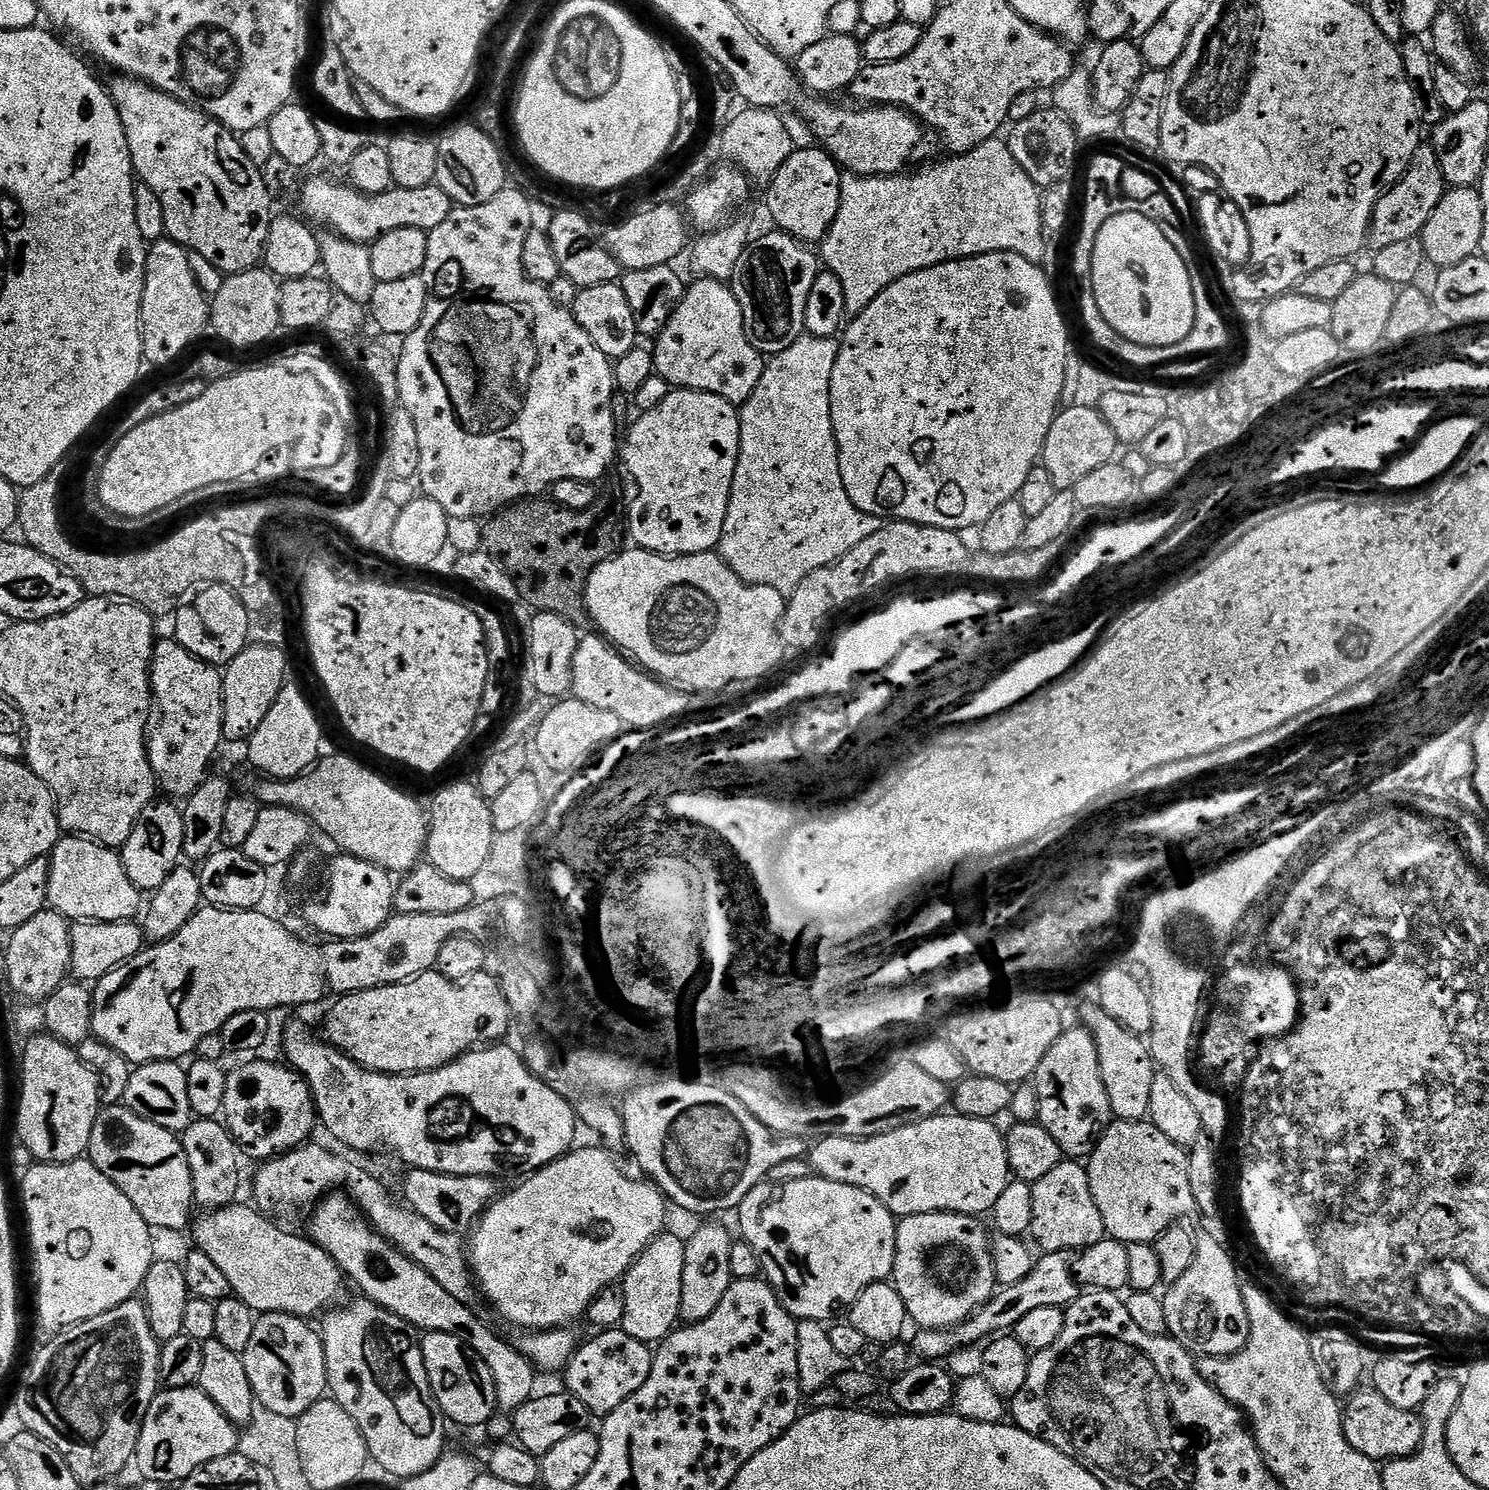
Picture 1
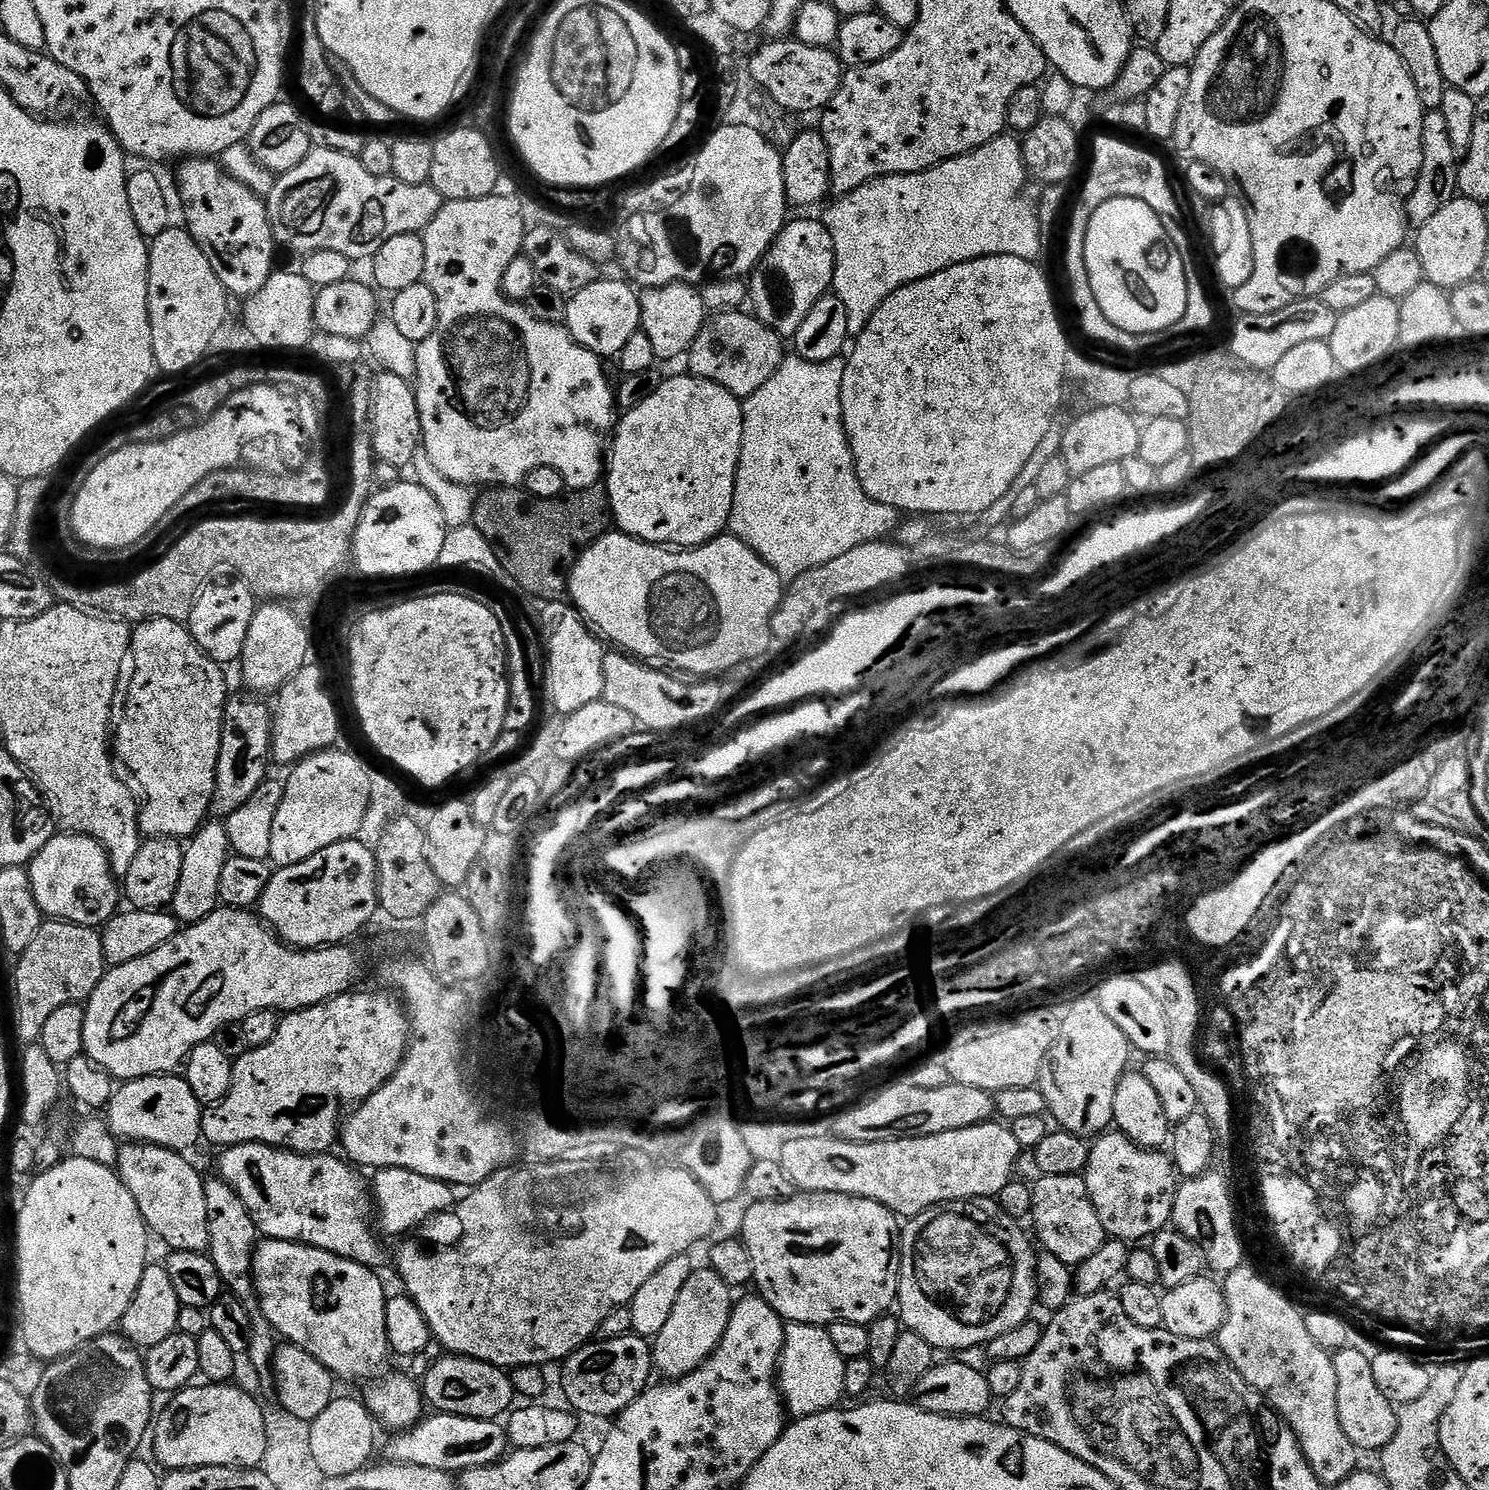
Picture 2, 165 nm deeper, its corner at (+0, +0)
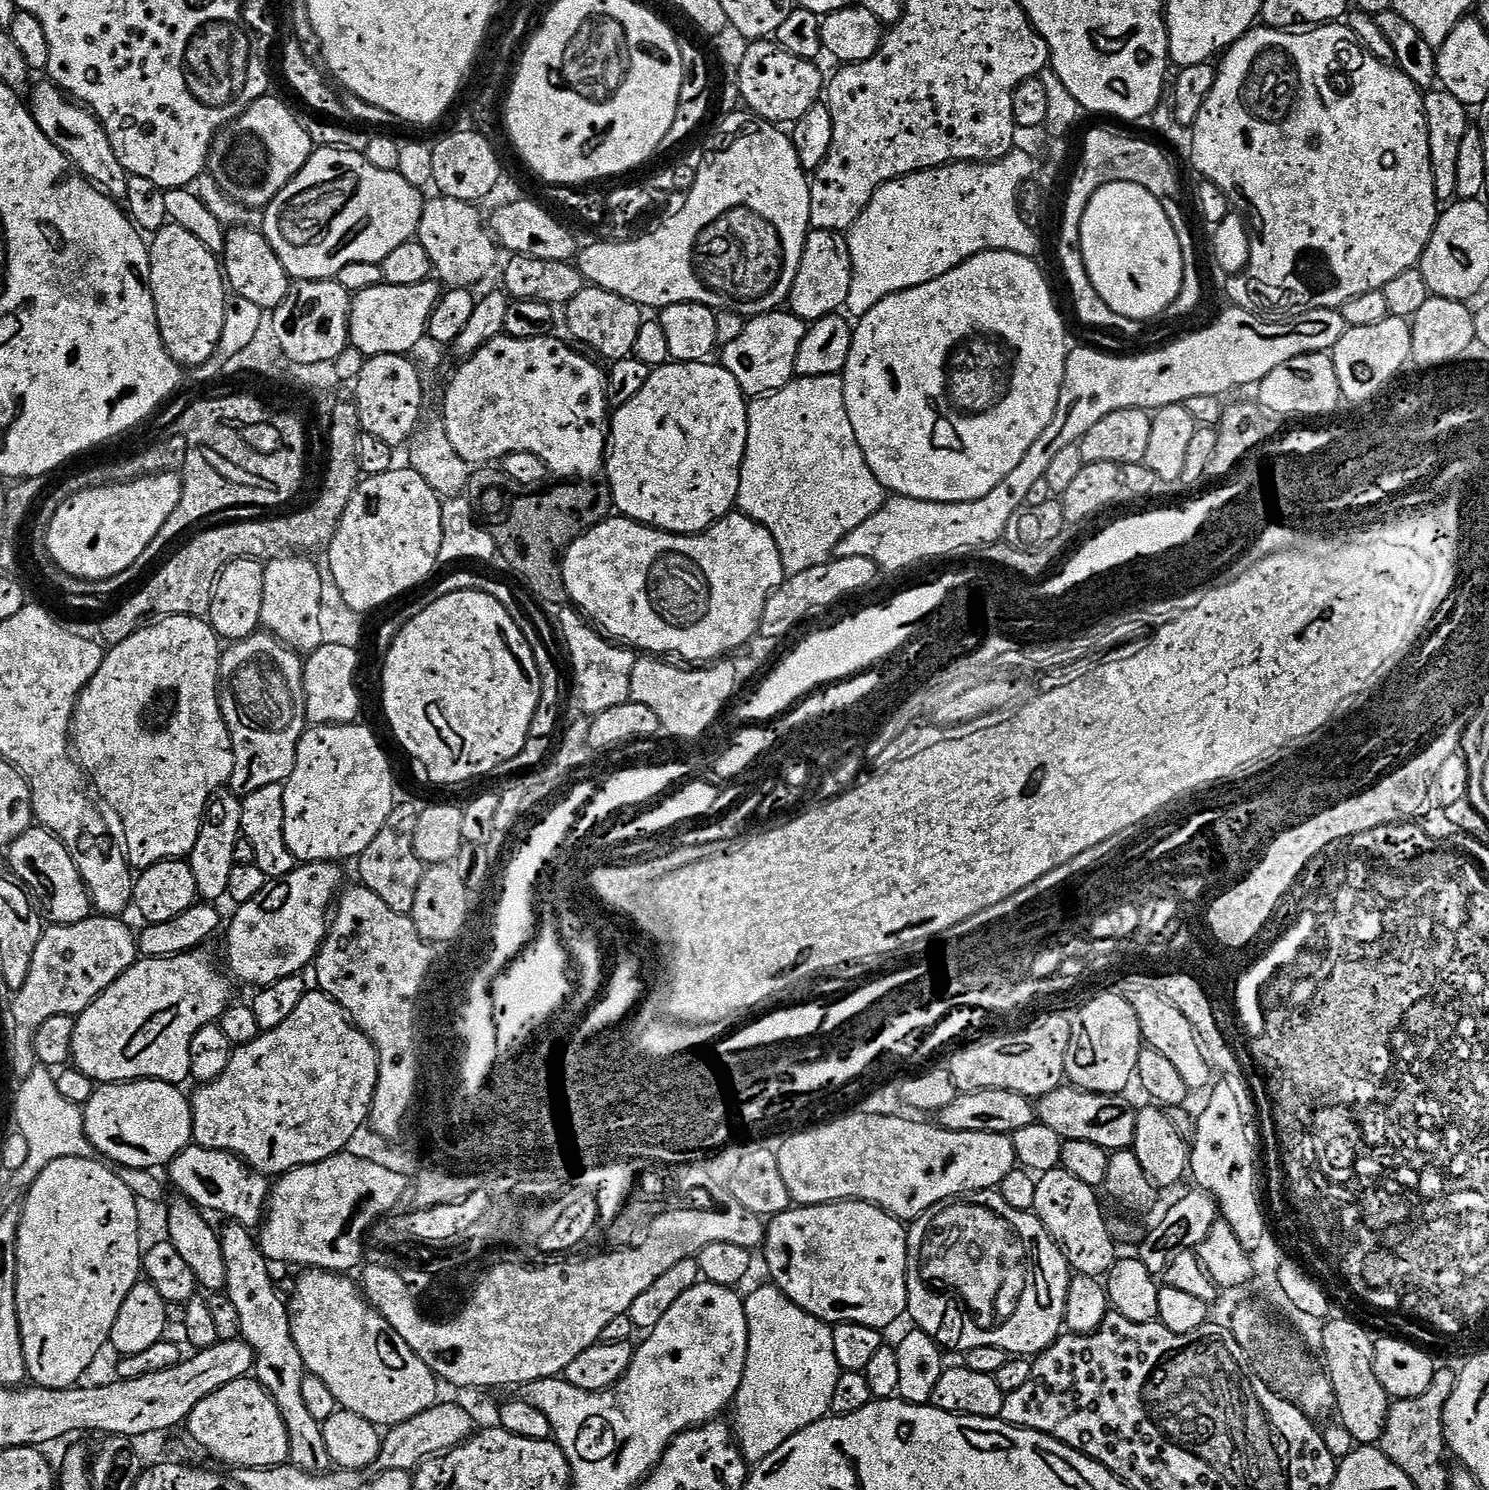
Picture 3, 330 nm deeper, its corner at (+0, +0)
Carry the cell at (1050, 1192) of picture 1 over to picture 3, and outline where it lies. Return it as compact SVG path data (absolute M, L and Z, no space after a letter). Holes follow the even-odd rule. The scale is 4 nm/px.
M1065 1168L1043 1173L1036 1181L1034 1211L1044 1229L1054 1238L1068 1259L1068 1267L1082 1276L1107 1277L1118 1259L1117 1241L1112 1239L1108 1220L1100 1209L1097 1189L1086 1186Z

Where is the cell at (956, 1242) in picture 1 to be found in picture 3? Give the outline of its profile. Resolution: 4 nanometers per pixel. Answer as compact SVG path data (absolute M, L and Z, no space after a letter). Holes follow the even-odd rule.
M989 1190L986 1192L975 1193L974 1198L957 1198L951 1202L945 1202L935 1210L931 1212L924 1212L918 1217L917 1220L911 1221L910 1227L907 1229L908 1233L908 1311L907 1315L912 1316L912 1320L919 1331L924 1332L935 1340L940 1345L941 1349L947 1350L949 1353L957 1352L957 1354L963 1354L974 1350L974 1346L998 1346L998 1350L1006 1350L1009 1357L1012 1358L1035 1358L1040 1355L1041 1352L1045 1352L1050 1345L1057 1340L1065 1331L1066 1325L1064 1322L1064 1315L1066 1314L1066 1294L1070 1290L1070 1282L1074 1275L1071 1268L1068 1267L1068 1259L1064 1257L1063 1250L1054 1242L1054 1238L1048 1233L1042 1226L1042 1222L1037 1218L1035 1211L1023 1212L1022 1210L1014 1210L1014 1206L1006 1206L1006 1198L1002 1198L999 1191Z

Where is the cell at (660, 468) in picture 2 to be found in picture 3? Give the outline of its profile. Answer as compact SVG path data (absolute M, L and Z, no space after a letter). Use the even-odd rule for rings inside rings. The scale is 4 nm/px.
M669 362L661 366L661 368L654 368L650 374L650 379L646 382L646 387L640 391L633 398L631 402L626 402L626 406L615 409L610 416L610 443L606 448L606 483L609 488L612 489L612 502L615 511L621 516L628 517L629 520L636 520L639 524L644 524L648 528L657 528L663 532L674 532L678 536L692 536L696 532L704 532L712 524L717 524L720 519L728 515L729 512L736 508L736 499L738 498L738 482L740 481L740 471L742 470L742 462L744 461L744 455L746 454L746 434L748 433L748 406L749 401L744 395L744 391L738 386L738 381L735 380L734 374L730 374L730 370L724 368L723 363L716 362L701 362L698 364L678 364L675 362Z

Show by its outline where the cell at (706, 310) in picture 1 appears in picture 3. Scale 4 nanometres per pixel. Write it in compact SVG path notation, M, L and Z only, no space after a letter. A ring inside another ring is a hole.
M788 310L767 312L751 317L745 323L742 334L734 342L723 345L722 363L738 381L745 397L766 396L769 392L782 390L796 376L796 359L802 346L802 338L808 332L808 324Z

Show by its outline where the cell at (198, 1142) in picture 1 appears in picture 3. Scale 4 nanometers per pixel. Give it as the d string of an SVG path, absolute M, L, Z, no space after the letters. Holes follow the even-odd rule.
M232 1222L229 1228L219 1229L222 1242L222 1258L226 1258L226 1286L224 1292L234 1302L238 1314L242 1318L240 1335L252 1348L254 1353L254 1378L274 1398L282 1420L288 1427L290 1450L288 1459L298 1470L307 1472L331 1472L334 1465L330 1458L330 1450L326 1450L324 1425L310 1410L306 1410L306 1402L302 1398L302 1382L306 1369L302 1362L302 1354L298 1354L298 1346L292 1337L292 1317L289 1305L280 1297L272 1276L268 1273L269 1260L260 1249L260 1241L253 1229L244 1228Z

